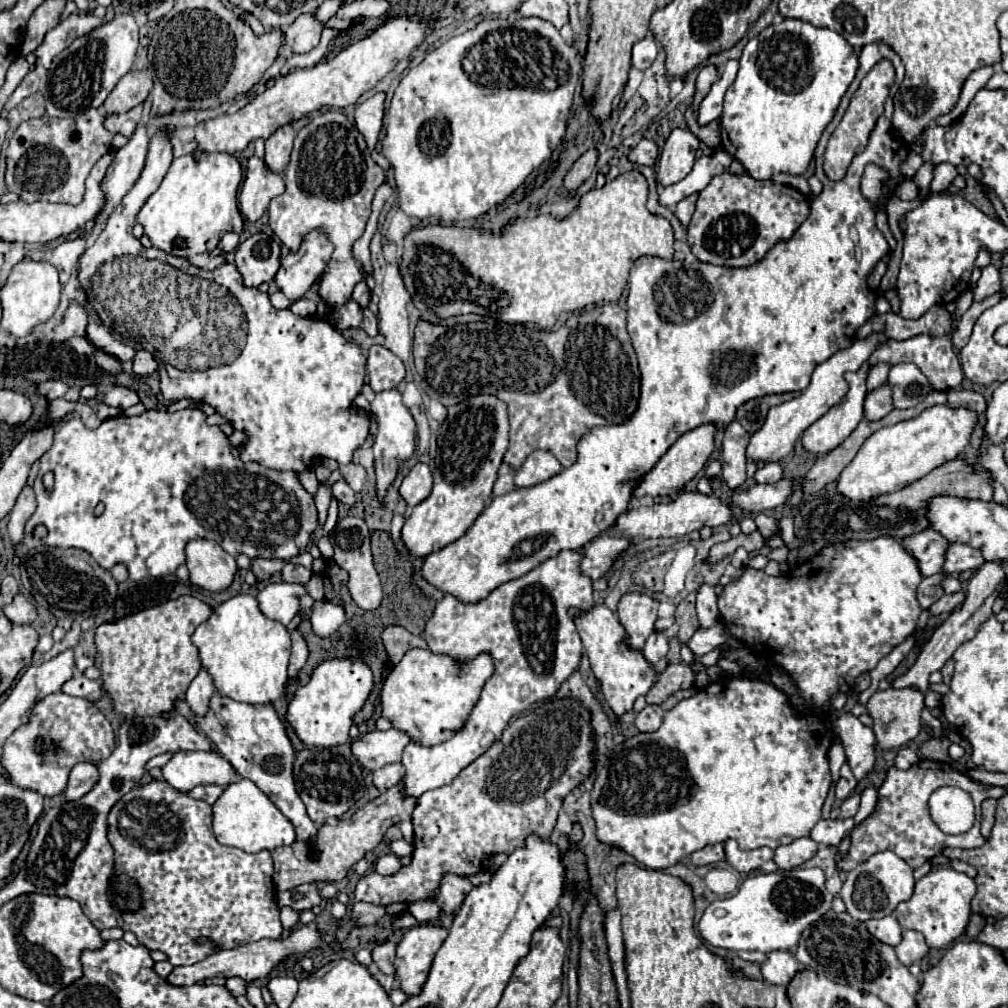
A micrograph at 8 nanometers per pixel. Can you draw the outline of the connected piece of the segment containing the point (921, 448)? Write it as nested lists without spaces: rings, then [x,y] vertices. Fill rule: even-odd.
[[[934,405],[914,419],[876,431],[864,441],[856,457],[840,473],[836,481],[836,493],[850,497],[852,501],[868,501],[870,497],[892,493],[918,481],[928,471],[948,459],[954,459],[968,447],[974,423],[976,413],[970,409],[950,409],[948,405]]]

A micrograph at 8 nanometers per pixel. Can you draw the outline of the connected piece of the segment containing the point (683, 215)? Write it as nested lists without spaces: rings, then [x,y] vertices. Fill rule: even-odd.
[[[698,193],[682,199],[678,205],[676,205],[676,217],[680,219],[680,223],[686,227],[690,223],[690,217],[694,213],[694,205],[696,205],[696,199],[698,199]]]

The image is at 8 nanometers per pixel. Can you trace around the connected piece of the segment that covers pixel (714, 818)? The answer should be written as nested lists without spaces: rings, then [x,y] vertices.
[[[730,677],[710,683],[706,689],[698,691],[694,697],[680,701],[676,707],[664,713],[664,723],[658,731],[652,733],[638,733],[636,737],[626,739],[622,745],[614,747],[606,767],[598,773],[592,789],[592,815],[596,821],[596,835],[602,843],[618,845],[632,857],[636,857],[642,865],[648,869],[668,869],[676,865],[680,859],[688,857],[690,853],[704,849],[712,843],[724,843],[728,839],[738,841],[740,849],[758,849],[758,847],[770,847],[776,849],[780,845],[788,845],[794,839],[808,837],[812,827],[820,819],[820,809],[826,801],[832,777],[828,767],[828,749],[832,747],[832,725],[828,719],[818,719],[818,725],[810,717],[800,717],[794,713],[790,705],[790,697],[780,691],[778,687],[762,681],[762,679],[750,679],[750,677]]]

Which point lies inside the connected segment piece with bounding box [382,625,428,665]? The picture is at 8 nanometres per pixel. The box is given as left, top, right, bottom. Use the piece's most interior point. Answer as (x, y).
(397, 640)

